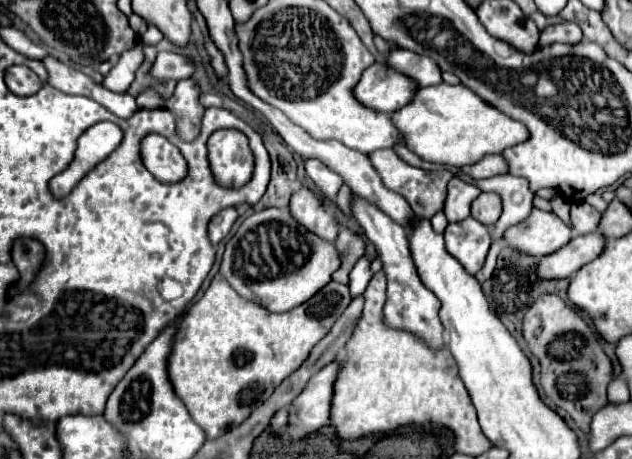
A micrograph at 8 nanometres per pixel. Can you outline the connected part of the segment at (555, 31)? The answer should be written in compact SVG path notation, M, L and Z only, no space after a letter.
M562 22L562 24L554 24L548 26L542 34L540 34L540 46L548 46L548 44L578 44L582 40L582 32L576 24L572 22Z

